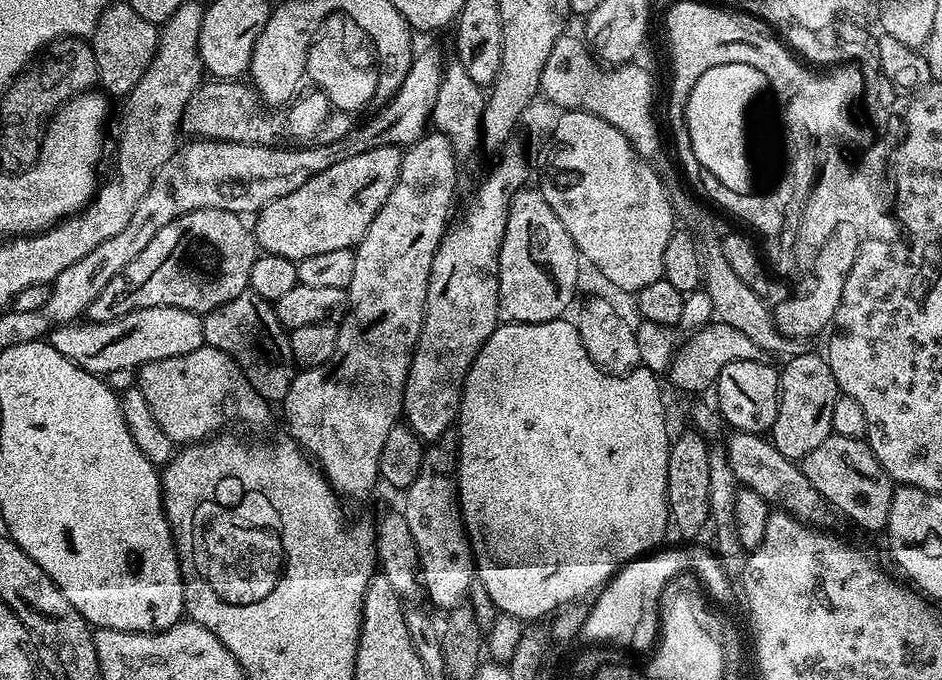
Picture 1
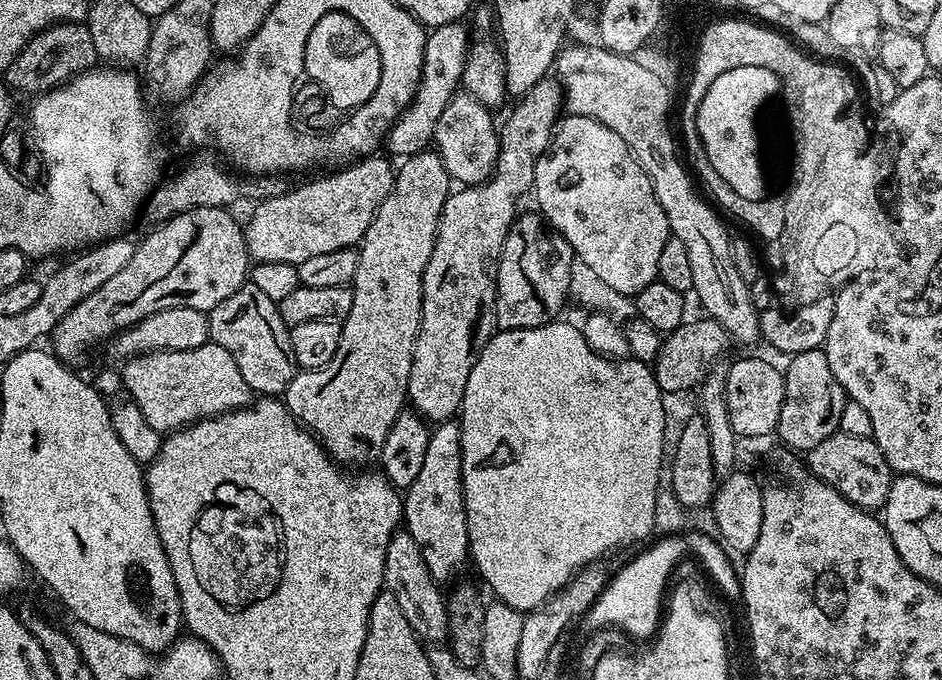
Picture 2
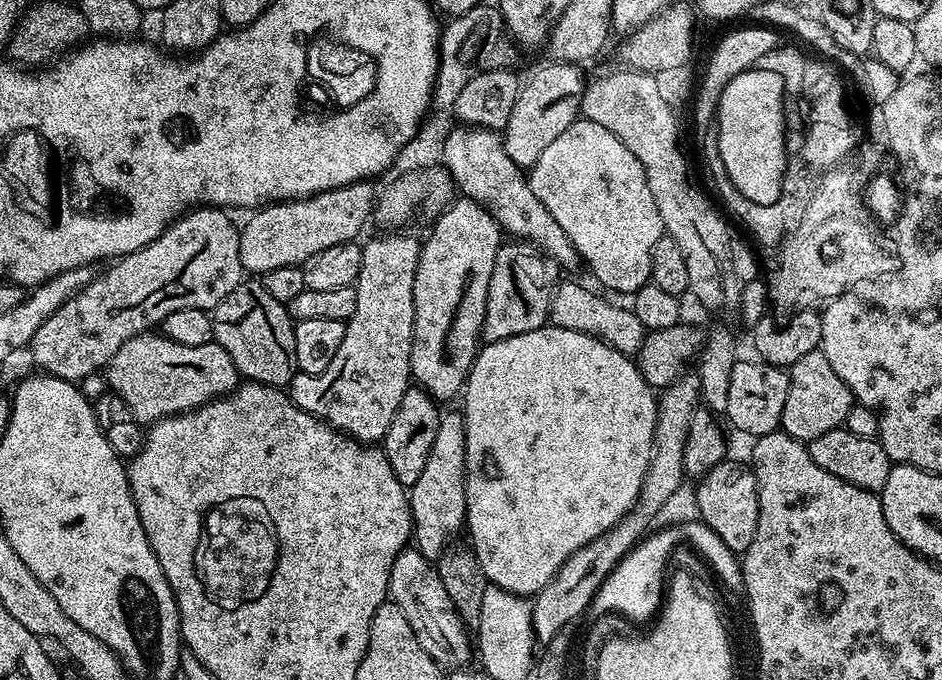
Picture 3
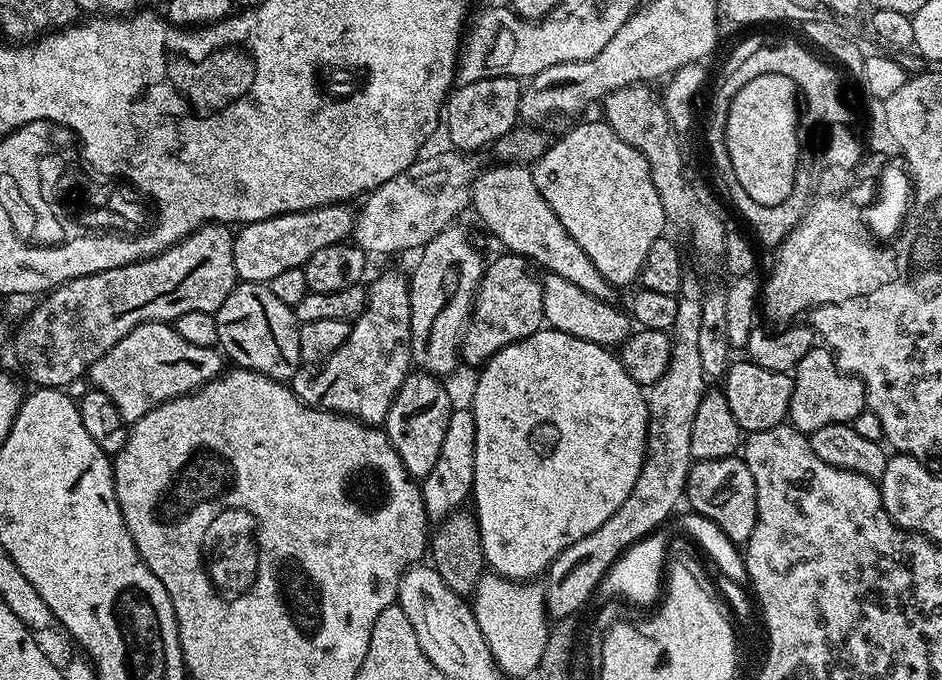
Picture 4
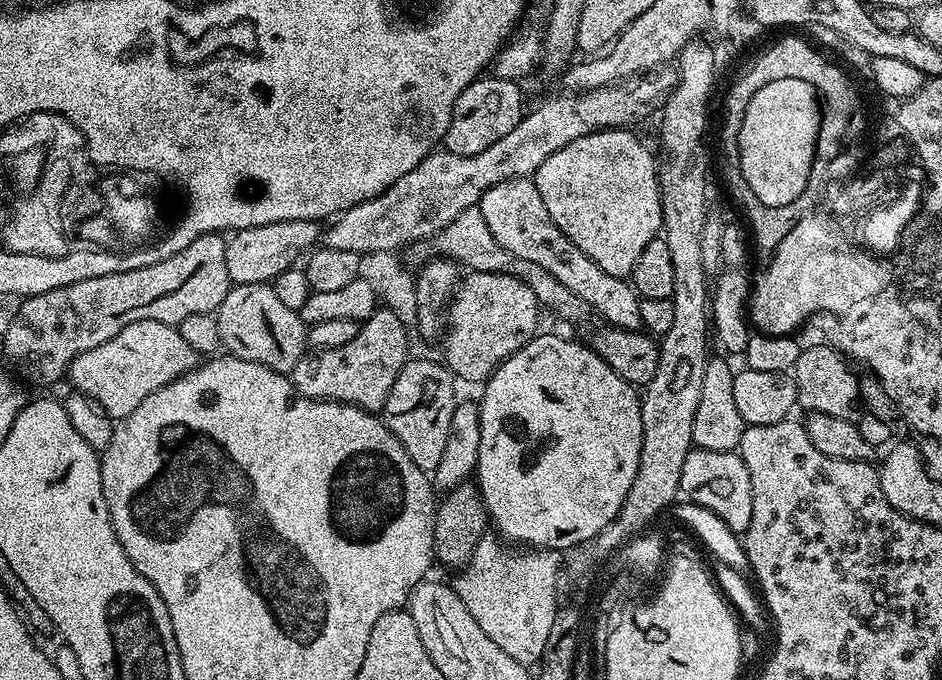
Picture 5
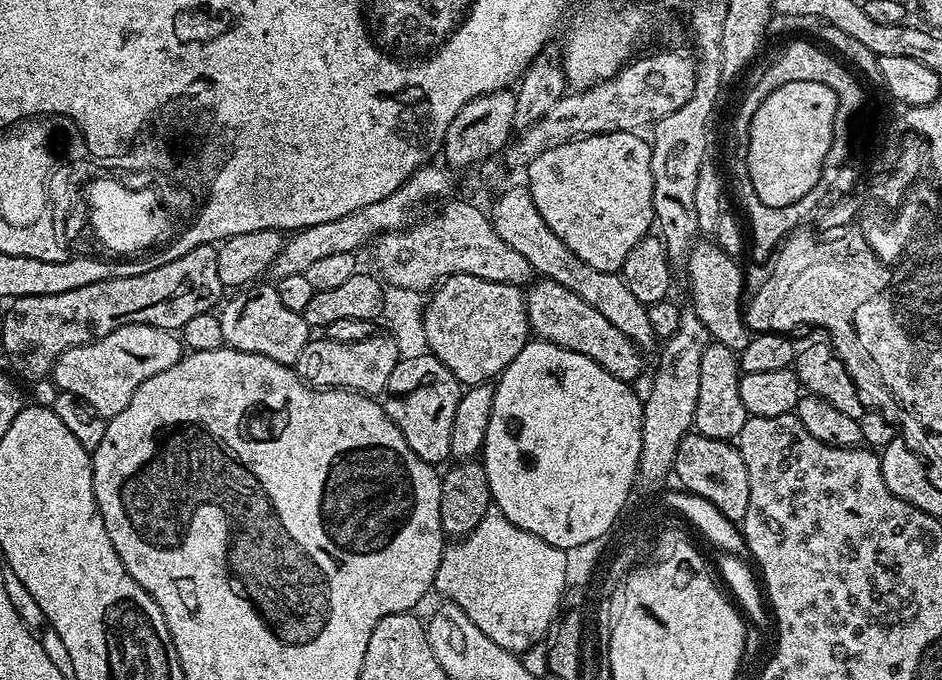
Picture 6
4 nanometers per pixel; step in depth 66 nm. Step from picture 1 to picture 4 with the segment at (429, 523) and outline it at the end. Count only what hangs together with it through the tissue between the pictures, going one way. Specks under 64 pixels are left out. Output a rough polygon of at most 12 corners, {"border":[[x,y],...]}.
{"border":[[453,407],[438,462],[419,481],[429,521],[472,495],[471,407]]}

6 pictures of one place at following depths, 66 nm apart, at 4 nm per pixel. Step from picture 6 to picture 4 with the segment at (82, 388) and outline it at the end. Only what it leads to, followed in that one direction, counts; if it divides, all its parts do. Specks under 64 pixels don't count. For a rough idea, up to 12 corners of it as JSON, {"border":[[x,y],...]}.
{"border":[[171,323],[139,324],[86,376],[131,426],[221,375]]}

